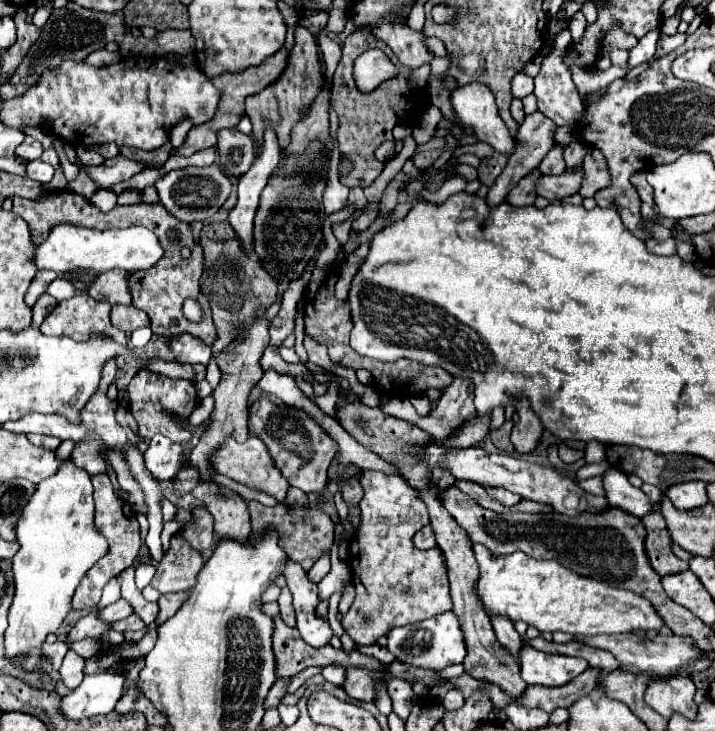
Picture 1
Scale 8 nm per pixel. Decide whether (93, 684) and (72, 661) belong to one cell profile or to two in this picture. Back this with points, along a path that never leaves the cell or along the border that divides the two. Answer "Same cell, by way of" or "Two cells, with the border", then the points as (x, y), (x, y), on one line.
Two cells, with the border (66, 691), (74, 690), (76, 689), (76, 687), (79, 687), (80, 683), (82, 683), (82, 681), (84, 680), (86, 673)

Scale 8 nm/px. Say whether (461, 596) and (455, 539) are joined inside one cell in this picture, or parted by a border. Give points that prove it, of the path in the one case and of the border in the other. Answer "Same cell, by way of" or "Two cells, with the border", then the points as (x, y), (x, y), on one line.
Same cell, by way of (461, 536)

